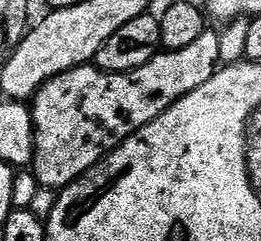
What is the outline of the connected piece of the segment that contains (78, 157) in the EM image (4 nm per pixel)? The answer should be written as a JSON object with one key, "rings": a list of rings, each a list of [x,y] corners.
{"rings":[[[206,28],[203,36],[199,36],[199,40],[194,40],[187,48],[158,52],[150,62],[134,70],[110,74],[108,70],[100,70],[96,64],[86,64],[44,82],[31,99],[35,136],[31,172],[37,178],[38,187],[60,192],[70,186],[115,147],[123,145],[139,128],[155,120],[195,88],[207,84],[207,80],[211,80],[211,76],[217,73],[222,61],[220,58],[221,38],[213,28]]]}

